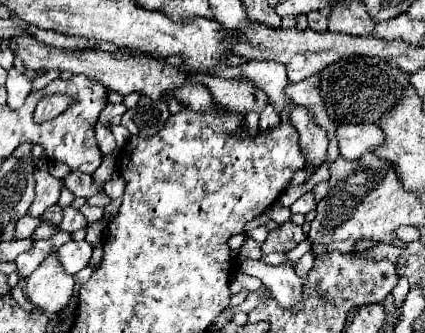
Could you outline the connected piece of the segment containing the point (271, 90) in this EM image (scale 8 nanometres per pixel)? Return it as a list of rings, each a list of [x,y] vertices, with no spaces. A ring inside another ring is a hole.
[[[254,60],[244,66],[216,67],[210,74],[214,77],[235,78],[240,75],[250,78],[252,84],[262,88],[266,96],[272,100],[272,106],[280,112],[286,104],[284,96],[284,86],[288,84],[286,80],[286,66],[276,62],[276,60]]]

